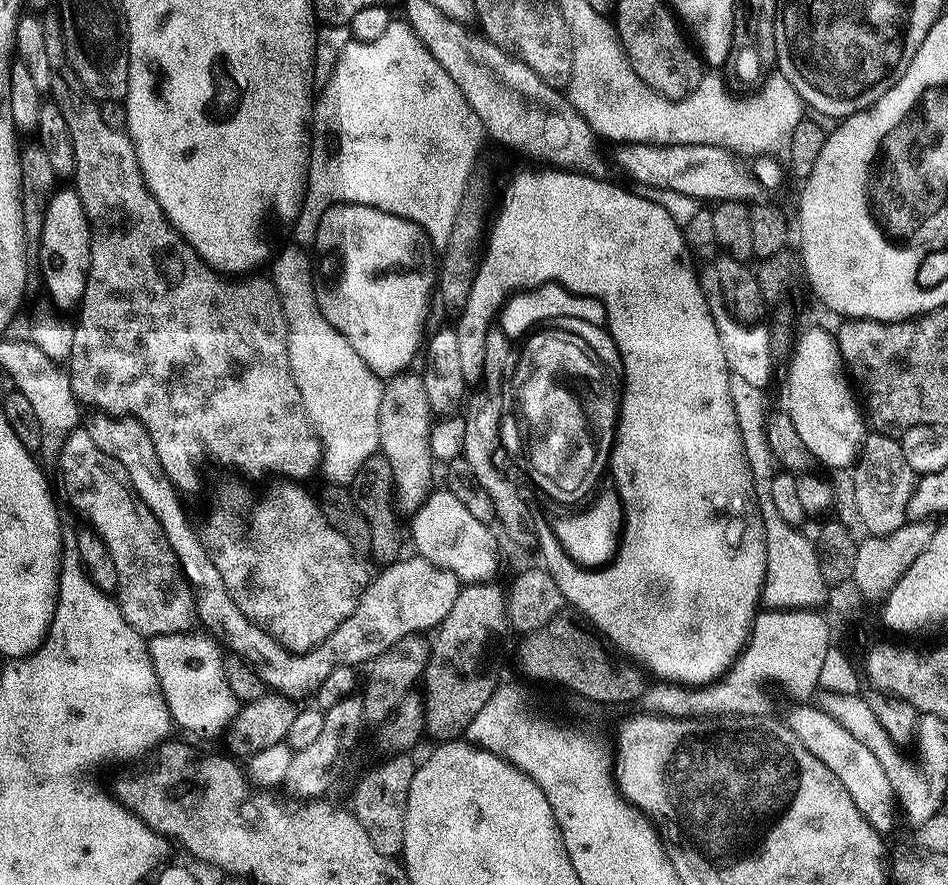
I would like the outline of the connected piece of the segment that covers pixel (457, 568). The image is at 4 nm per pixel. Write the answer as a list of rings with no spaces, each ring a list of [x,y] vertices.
[[[433,490],[424,504],[411,517],[412,544],[415,555],[429,560],[434,566],[456,576],[464,584],[483,584],[497,579],[500,556],[496,553],[496,540],[492,528],[478,522],[458,498],[447,490]]]

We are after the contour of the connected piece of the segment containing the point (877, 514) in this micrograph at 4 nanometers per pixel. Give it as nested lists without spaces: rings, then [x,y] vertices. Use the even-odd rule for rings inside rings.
[[[873,431],[865,435],[860,455],[851,469],[852,500],[856,503],[856,512],[864,523],[865,533],[874,536],[890,536],[909,519],[910,498],[916,489],[918,479],[910,470],[902,446],[895,435]]]

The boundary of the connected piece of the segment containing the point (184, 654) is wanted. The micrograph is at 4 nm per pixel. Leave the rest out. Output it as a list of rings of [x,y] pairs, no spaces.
[[[162,634],[148,640],[148,653],[160,680],[160,689],[166,698],[166,706],[172,715],[173,725],[177,729],[185,728],[192,736],[220,736],[227,733],[238,711],[238,701],[234,690],[226,682],[224,673],[225,653],[221,645],[211,635],[197,634]]]

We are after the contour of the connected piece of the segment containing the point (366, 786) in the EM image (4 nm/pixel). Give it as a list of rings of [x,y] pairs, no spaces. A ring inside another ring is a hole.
[[[396,754],[384,758],[377,768],[372,768],[356,784],[352,792],[351,811],[358,818],[362,830],[370,838],[370,846],[393,858],[399,857],[404,850],[406,834],[406,802],[410,794],[410,782],[414,782],[417,761],[408,754]]]

